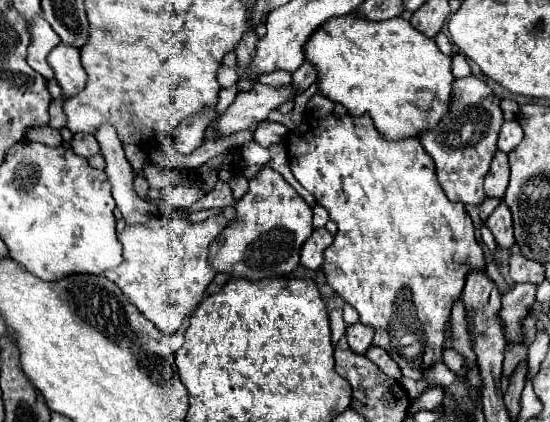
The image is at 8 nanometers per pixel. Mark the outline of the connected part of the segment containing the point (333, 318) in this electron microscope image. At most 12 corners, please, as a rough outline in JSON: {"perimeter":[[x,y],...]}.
{"perimeter":[[342,310],[330,312],[332,342],[336,344],[346,330]]}

